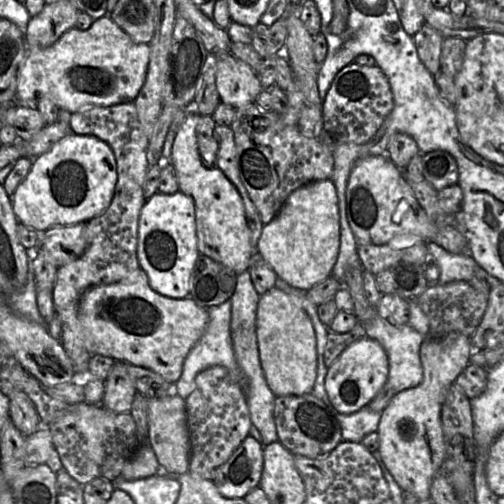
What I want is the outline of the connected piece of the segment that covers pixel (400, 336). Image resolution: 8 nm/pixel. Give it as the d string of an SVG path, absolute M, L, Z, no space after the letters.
M379 315L361 323L367 337L376 340L385 349L389 361L388 384L399 393L414 388L423 381L423 367L420 359L420 349L426 337L407 325L393 326Z

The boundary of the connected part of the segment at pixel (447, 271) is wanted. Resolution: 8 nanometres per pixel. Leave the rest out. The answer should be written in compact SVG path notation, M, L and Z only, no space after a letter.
M434 242L427 243L429 261L434 262L440 270L439 283L447 284L453 281L469 282L472 278L483 278L490 287L495 287L501 281L482 269L468 253L453 254Z

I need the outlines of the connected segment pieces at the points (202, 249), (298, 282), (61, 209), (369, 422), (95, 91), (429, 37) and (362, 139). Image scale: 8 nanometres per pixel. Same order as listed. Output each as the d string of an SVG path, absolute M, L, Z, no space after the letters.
M188 113L178 129L172 147L170 162L176 173L179 191L192 197L195 204L196 235L200 254L220 262L235 274L248 271L251 256L255 252L250 243L243 201L235 186L223 172L204 166L198 152L196 126L199 113Z
M331 179L308 183L293 191L268 224L263 226L259 252L277 277L290 286L310 290L331 276L340 247L340 219L336 187Z
M69 132L50 150L33 159L26 178L11 195L12 208L18 221L39 234L51 228L61 228L87 222L102 214L111 204L117 183L117 164L111 147L93 135L78 135Z
M366 406L352 414L335 412L340 423L343 441L361 443L363 438L377 432L382 412L375 412Z
M110 14L95 19L87 30L79 30L76 27L69 29L47 48L28 48L26 42L26 55L19 67L16 97L13 104L37 109L37 104L41 98L49 98L60 109L74 113L86 107L106 107L133 102L145 83L149 56L149 45L134 42L110 18Z
M424 23L413 36L420 61L434 76L440 70L440 55L444 37L433 27Z
M351 63L334 77L322 101L324 132L335 144L365 144L371 140L394 107L393 94L383 71Z

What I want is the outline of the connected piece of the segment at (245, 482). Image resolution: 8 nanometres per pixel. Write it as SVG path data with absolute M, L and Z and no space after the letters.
M248 435L231 457L217 469L213 483L222 496L244 498L251 490L259 487L264 464L263 448L264 445L261 442Z

